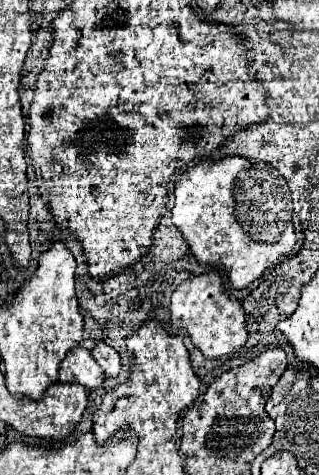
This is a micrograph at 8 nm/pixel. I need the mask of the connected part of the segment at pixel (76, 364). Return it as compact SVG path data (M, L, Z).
M84 347L72 349L60 365L60 381L62 383L80 383L88 391L94 391L102 385L104 373L100 365L94 361L90 351Z

